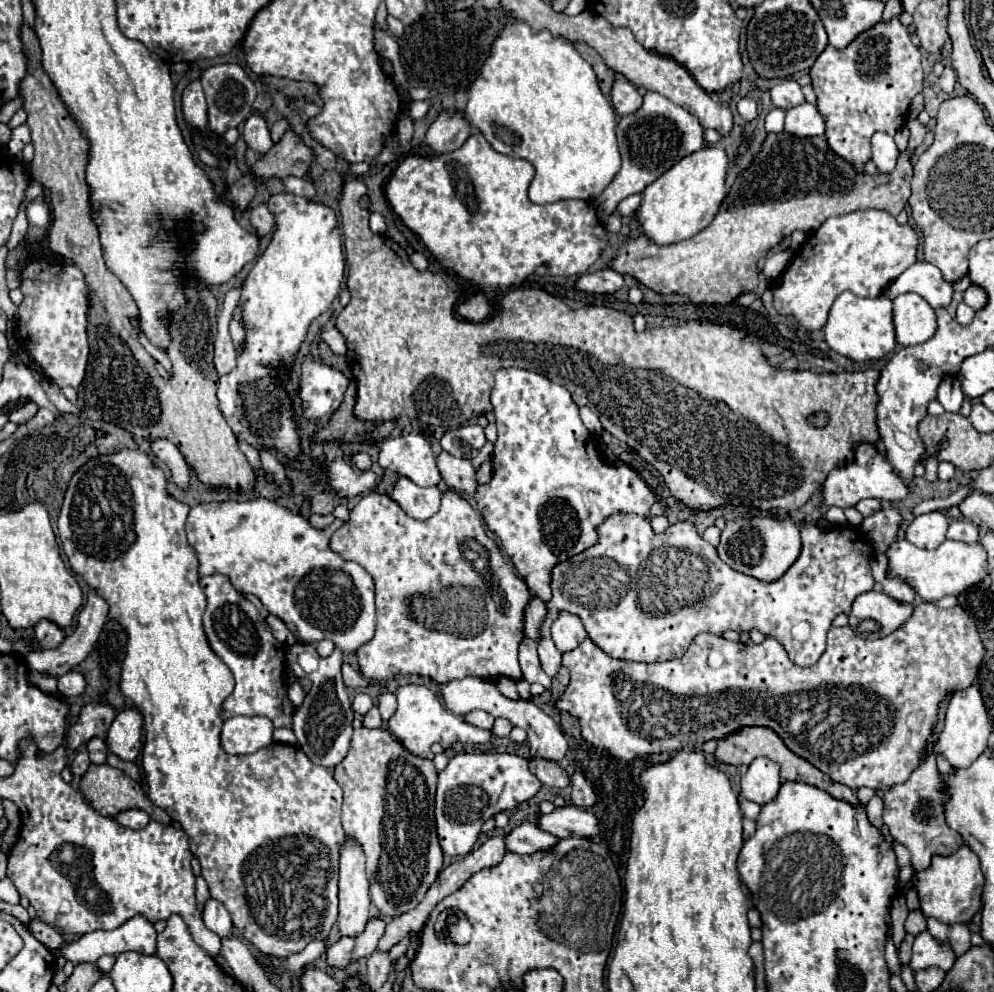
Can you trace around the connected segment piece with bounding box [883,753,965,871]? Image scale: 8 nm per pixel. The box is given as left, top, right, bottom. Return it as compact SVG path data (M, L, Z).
M933 753L919 769L911 773L905 783L899 783L885 793L883 821L889 825L891 837L901 841L909 849L911 865L915 871L927 869L931 865L933 855L953 855L965 843L963 837L957 831L949 829L949 825L945 823L945 801L949 801L949 795L945 793L945 781L937 769Z

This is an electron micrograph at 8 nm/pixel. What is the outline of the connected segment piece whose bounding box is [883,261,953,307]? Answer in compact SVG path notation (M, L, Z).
M917 261L905 273L901 273L883 293L889 299L895 299L901 293L919 293L931 307L947 307L951 303L953 285L943 279L941 269L927 261Z

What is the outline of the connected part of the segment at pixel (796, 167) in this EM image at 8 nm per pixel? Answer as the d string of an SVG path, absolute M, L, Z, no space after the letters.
M909 119L909 129L911 129L911 139L907 151L903 151L897 159L897 167L891 173L859 173L845 161L843 157L837 157L825 137L793 137L789 133L769 133L761 153L755 157L753 165L737 177L735 185L731 187L731 193L727 193L727 199L723 201L719 213L715 219L701 229L697 235L683 239L673 245L655 245L651 243L645 235L637 239L629 239L621 245L619 255L613 259L613 269L617 273L629 273L649 289L671 295L689 295L693 303L711 303L711 305L727 305L733 299L737 299L741 293L755 291L757 289L757 261L765 257L783 237L789 237L795 229L799 231L815 231L827 217L851 213L857 209L885 209L891 215L899 215L899 211L905 207L909 199L909 189L911 189L911 177L913 177L913 165L911 157L915 149L921 145L925 139L927 129L917 121Z

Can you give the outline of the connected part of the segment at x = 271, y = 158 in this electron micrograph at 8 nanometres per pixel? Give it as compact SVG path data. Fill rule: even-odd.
M289 129L289 131L283 135L283 139L281 139L279 143L275 143L275 145L271 147L271 151L265 153L263 159L259 159L259 161L253 165L253 171L251 171L251 173L257 175L257 177L287 177L287 175L295 175L295 177L307 177L307 179L311 181L311 177L309 177L311 161L313 161L313 151L307 149L307 145L303 145L303 139L301 139L299 135L295 135L293 129Z

